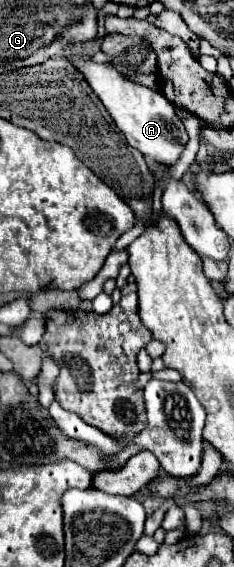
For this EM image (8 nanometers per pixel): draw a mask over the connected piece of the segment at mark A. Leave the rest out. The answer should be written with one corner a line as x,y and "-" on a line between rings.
76,58
74,66
78,66
78,70
84,74
84,78
92,86
92,90
98,94
98,98
102,100
102,104
106,106
106,110
110,112
110,116
114,118
116,126
122,130
130,146
134,146
146,158
152,158
154,162
160,162
160,164
176,164
180,160
180,154
184,150
184,144
182,144
184,124
176,116
174,106
164,98
162,92
124,80
108,64
96,64
92,60

